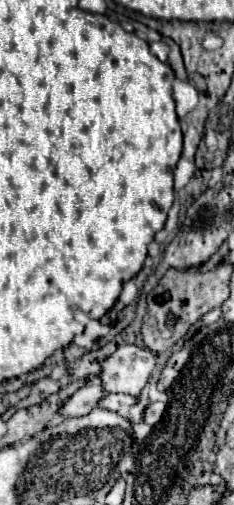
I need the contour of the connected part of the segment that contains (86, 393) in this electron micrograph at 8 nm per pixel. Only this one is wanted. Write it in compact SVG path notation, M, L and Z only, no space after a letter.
M88 380L84 388L76 390L70 398L66 398L60 404L58 414L60 416L84 416L84 414L88 414L98 404L98 400L102 396L104 396L104 392L102 392L100 384L94 382L94 380Z

